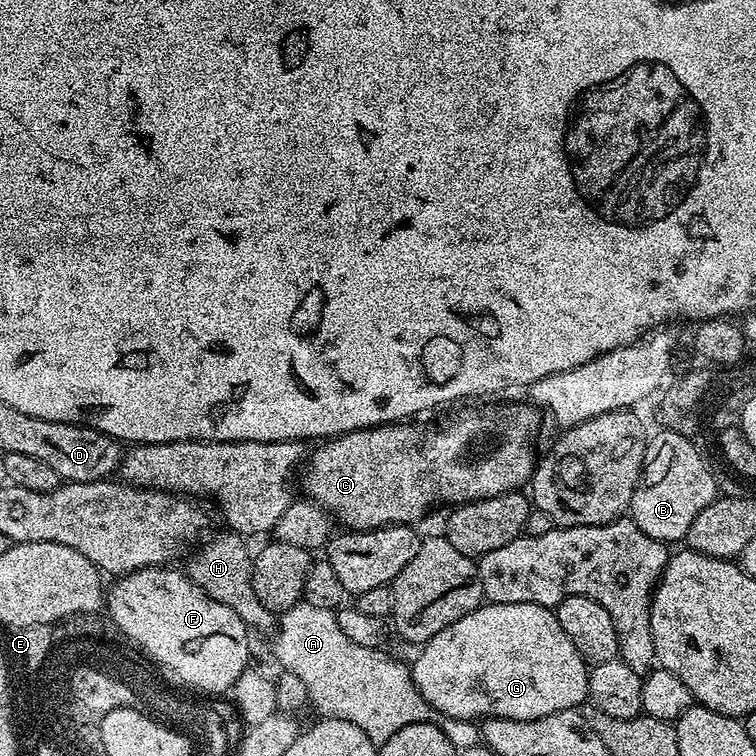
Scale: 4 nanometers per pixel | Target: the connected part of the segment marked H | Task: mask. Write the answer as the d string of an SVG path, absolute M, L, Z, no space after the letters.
M224 530L221 536L213 540L205 539L195 549L192 557L189 555L186 575L210 598L230 606L238 618L248 625L249 629L271 633L277 627L277 613L266 610L262 602L258 602L258 594L254 594L254 582L252 581L253 549L248 549L245 537L236 535L231 530Z

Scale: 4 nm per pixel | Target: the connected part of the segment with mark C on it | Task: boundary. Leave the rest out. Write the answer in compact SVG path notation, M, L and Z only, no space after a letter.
M531 403L524 404L500 404L497 408L472 408L469 412L460 412L445 428L423 428L420 424L413 422L397 422L394 424L380 424L377 428L357 428L354 432L343 432L341 436L334 436L317 443L316 448L311 449L306 460L304 472L304 488L307 499L313 504L320 505L325 512L331 514L337 521L340 520L345 529L354 532L365 532L371 528L385 528L387 524L407 524L415 525L415 520L420 520L435 504L448 504L455 506L458 504L468 504L471 500L481 500L482 498L494 498L498 494L507 492L519 492L531 481L533 472L536 471L538 463L538 451L536 452L536 435L540 432L540 416Z

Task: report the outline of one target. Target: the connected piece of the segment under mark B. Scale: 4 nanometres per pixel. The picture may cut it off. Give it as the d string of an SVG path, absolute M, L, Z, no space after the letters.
M660 430L648 441L644 469L632 495L630 518L650 538L665 542L683 541L690 522L716 499L716 476L708 469L704 456L689 437L676 431Z

